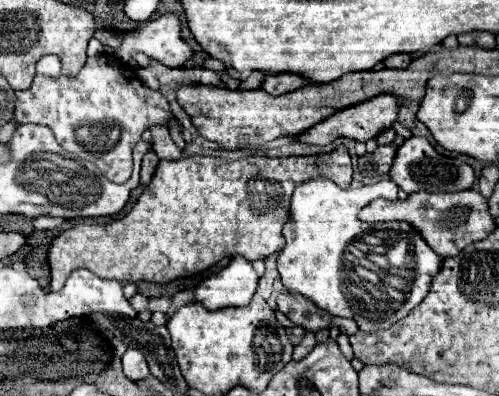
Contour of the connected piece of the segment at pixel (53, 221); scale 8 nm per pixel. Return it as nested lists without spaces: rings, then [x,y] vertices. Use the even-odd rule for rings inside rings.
[[[38,216],[34,218],[34,228],[36,230],[54,230],[64,222],[64,218],[52,218],[52,216]]]

